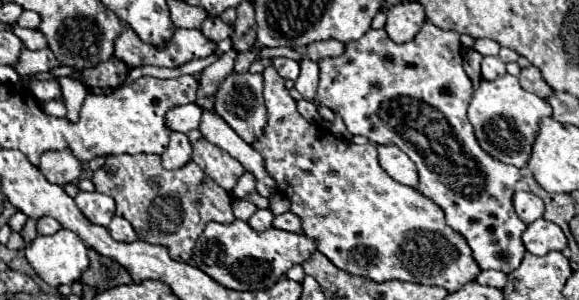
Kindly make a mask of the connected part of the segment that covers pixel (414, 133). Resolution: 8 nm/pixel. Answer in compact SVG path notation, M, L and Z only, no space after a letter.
M428 21L422 25L412 41L402 45L394 43L384 29L370 29L358 41L346 43L342 55L318 61L318 101L338 113L352 135L364 135L370 139L370 143L376 145L400 147L418 167L418 191L442 207L448 225L462 233L472 247L474 259L480 269L512 273L514 269L518 269L526 253L520 239L526 223L518 219L512 205L514 185L522 175L520 169L516 169L514 165L504 165L480 149L472 133L472 125L466 117L466 109L472 99L472 83L462 69L462 61L460 33L438 29Z

